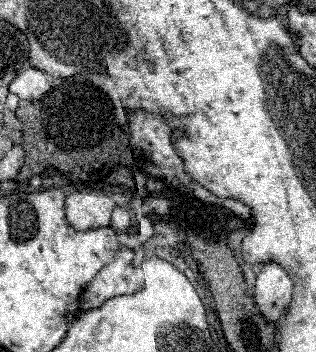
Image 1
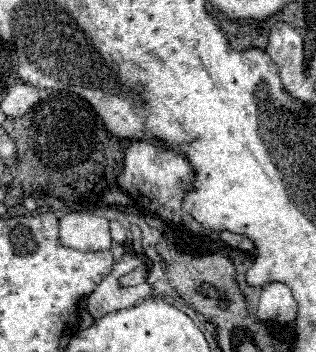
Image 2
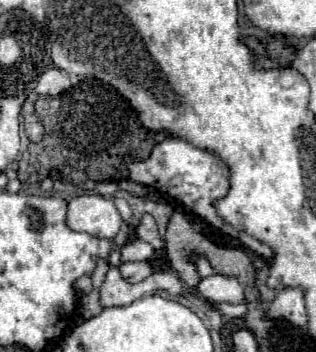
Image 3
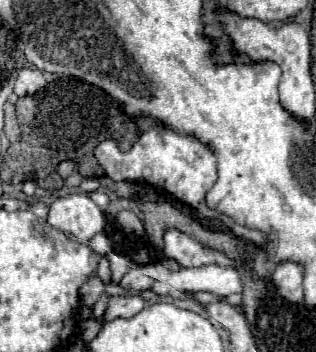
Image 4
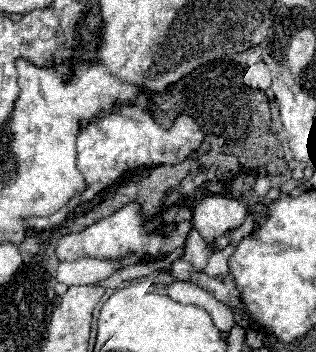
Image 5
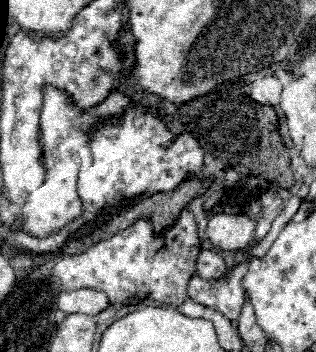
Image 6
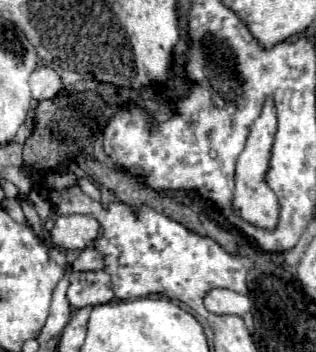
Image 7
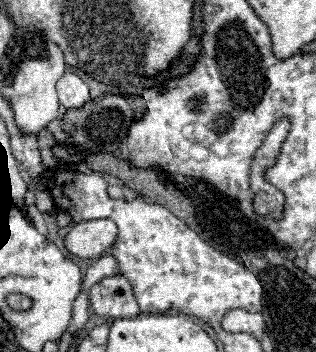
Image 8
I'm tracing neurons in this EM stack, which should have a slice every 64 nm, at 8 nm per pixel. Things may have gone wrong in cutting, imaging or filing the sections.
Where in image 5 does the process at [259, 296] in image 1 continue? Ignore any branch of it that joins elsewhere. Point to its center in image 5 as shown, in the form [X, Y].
[3, 259]

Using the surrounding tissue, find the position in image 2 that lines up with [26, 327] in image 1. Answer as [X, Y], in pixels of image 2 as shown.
[33, 340]

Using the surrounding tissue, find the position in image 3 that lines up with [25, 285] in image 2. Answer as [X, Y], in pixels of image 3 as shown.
[31, 268]

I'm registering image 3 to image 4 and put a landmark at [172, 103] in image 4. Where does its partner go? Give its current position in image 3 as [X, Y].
[195, 113]

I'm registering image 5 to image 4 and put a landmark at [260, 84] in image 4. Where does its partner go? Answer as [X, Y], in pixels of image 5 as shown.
[33, 71]

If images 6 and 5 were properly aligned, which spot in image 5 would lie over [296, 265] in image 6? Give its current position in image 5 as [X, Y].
[288, 248]

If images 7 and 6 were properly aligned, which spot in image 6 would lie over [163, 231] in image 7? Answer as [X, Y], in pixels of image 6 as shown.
[143, 234]

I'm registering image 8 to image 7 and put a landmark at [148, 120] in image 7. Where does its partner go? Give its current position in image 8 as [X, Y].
[161, 117]

